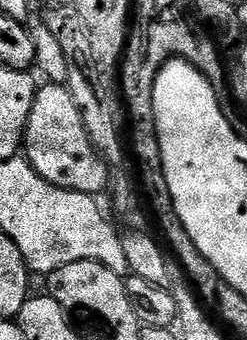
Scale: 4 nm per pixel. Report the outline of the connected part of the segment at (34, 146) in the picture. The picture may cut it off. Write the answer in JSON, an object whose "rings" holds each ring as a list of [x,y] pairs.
{"rings":[[[48,83],[37,90],[34,105],[30,109],[23,146],[26,148],[28,163],[43,179],[50,181],[50,185],[93,197],[99,196],[99,191],[104,191],[107,187],[109,190],[109,164],[105,163],[90,141],[86,125],[82,121],[82,113],[67,86]]]}

